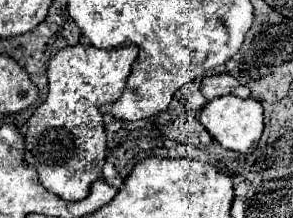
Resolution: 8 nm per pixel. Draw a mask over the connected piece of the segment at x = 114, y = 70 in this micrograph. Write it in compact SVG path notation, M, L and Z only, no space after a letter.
M74 45L74 47L64 47L50 59L48 63L48 97L46 101L34 111L34 115L28 119L28 131L26 131L26 153L24 161L32 165L38 175L42 185L56 193L64 201L82 201L88 193L90 187L96 179L102 176L102 167L106 159L106 133L104 133L104 121L100 113L100 105L116 101L124 89L126 81L132 69L132 63L138 57L138 47L136 45L124 45L118 49L96 49L92 45Z

